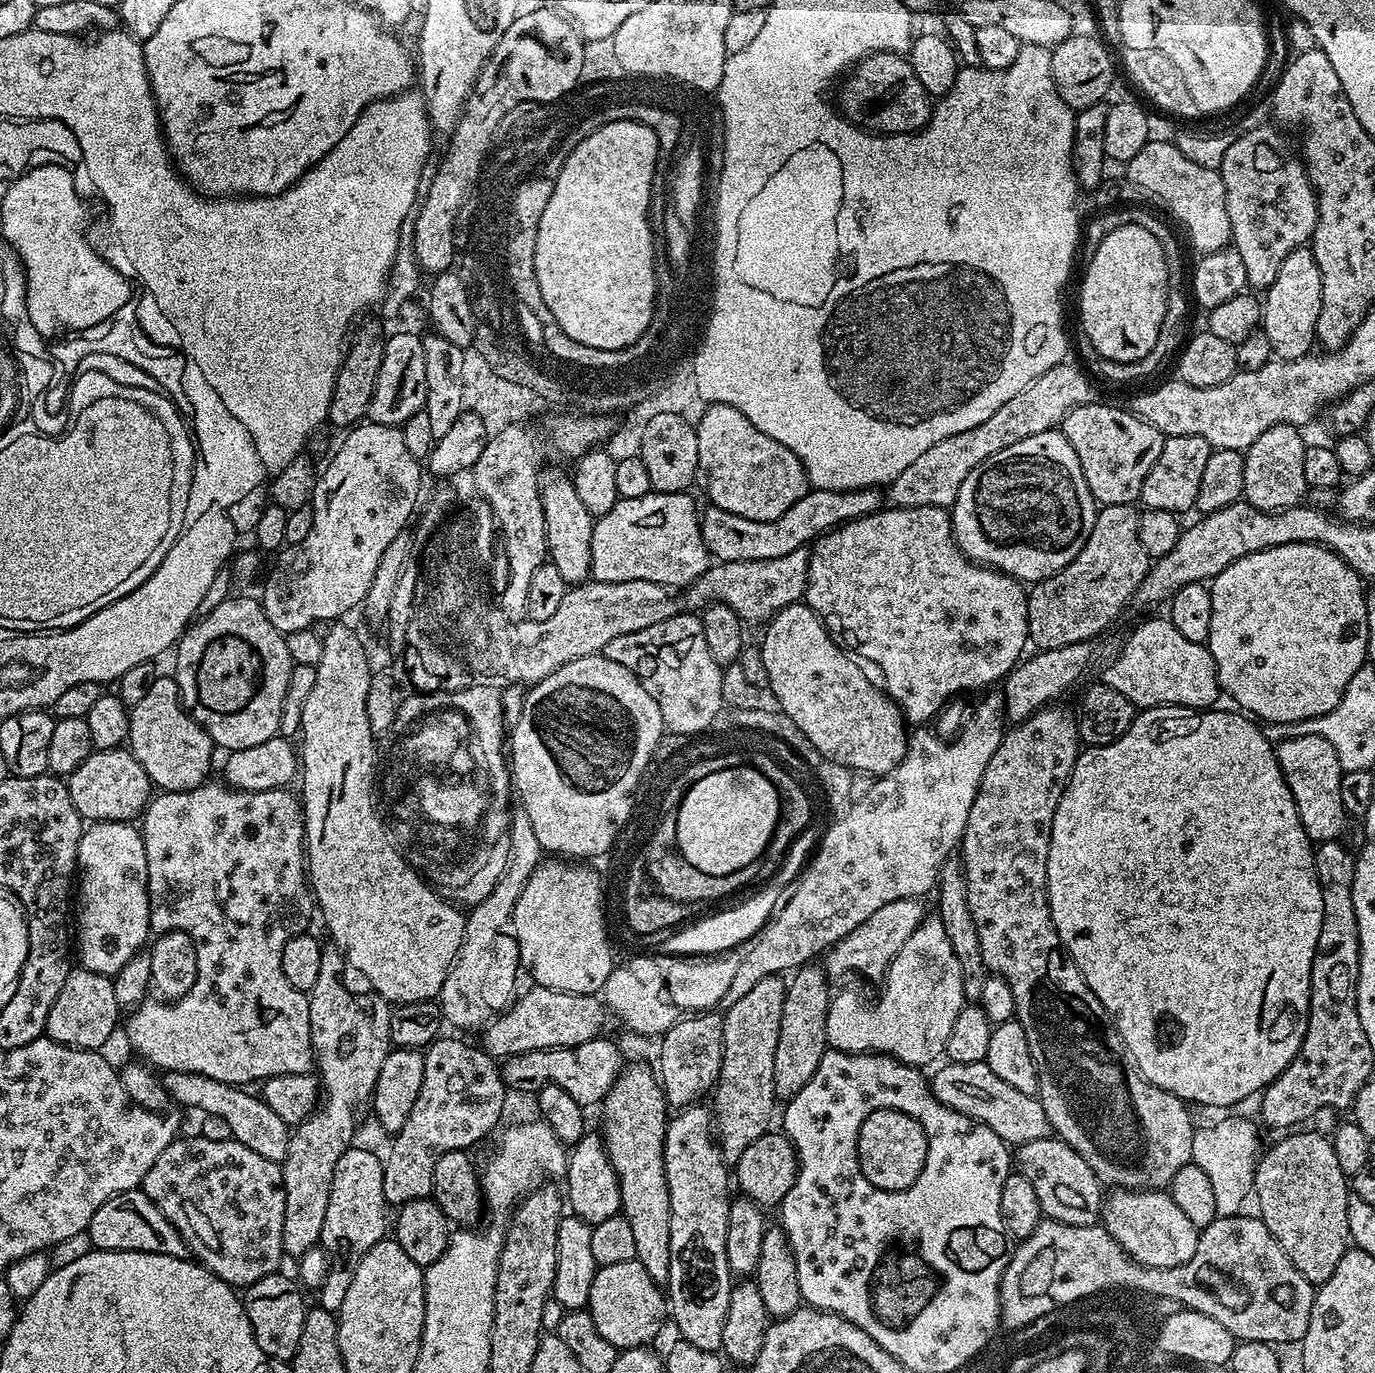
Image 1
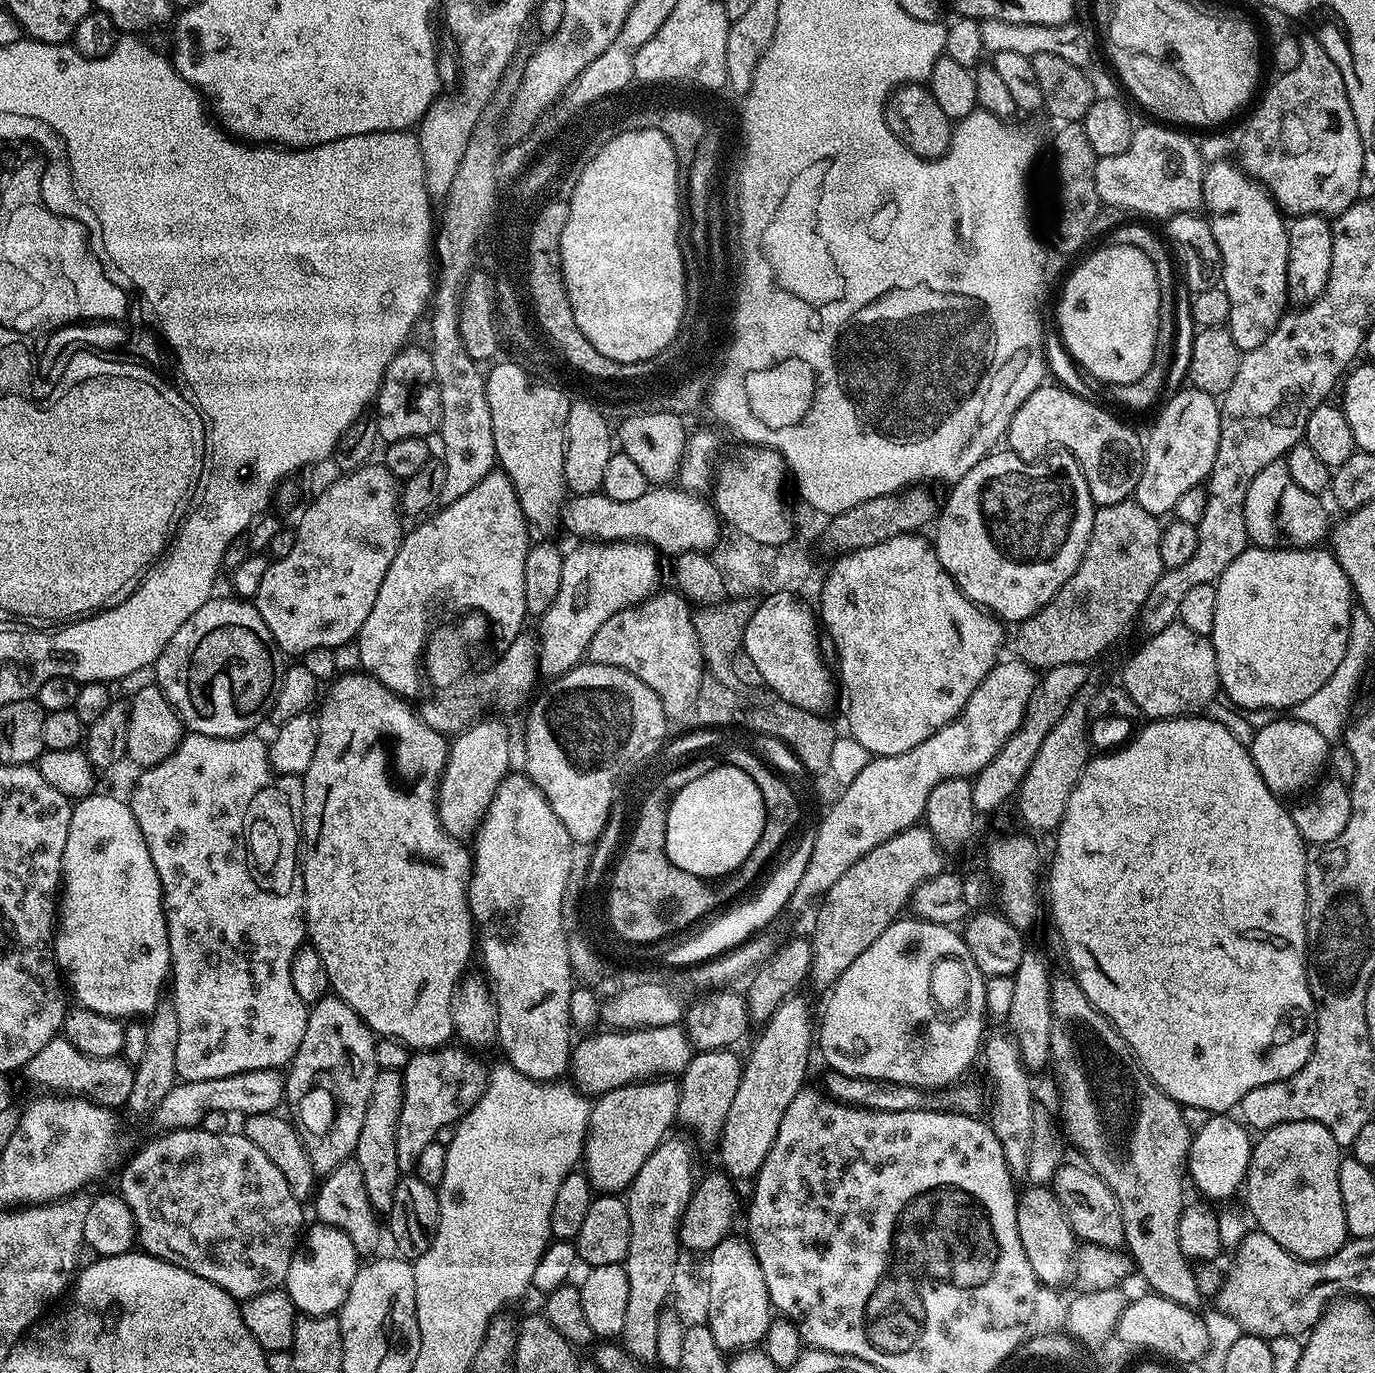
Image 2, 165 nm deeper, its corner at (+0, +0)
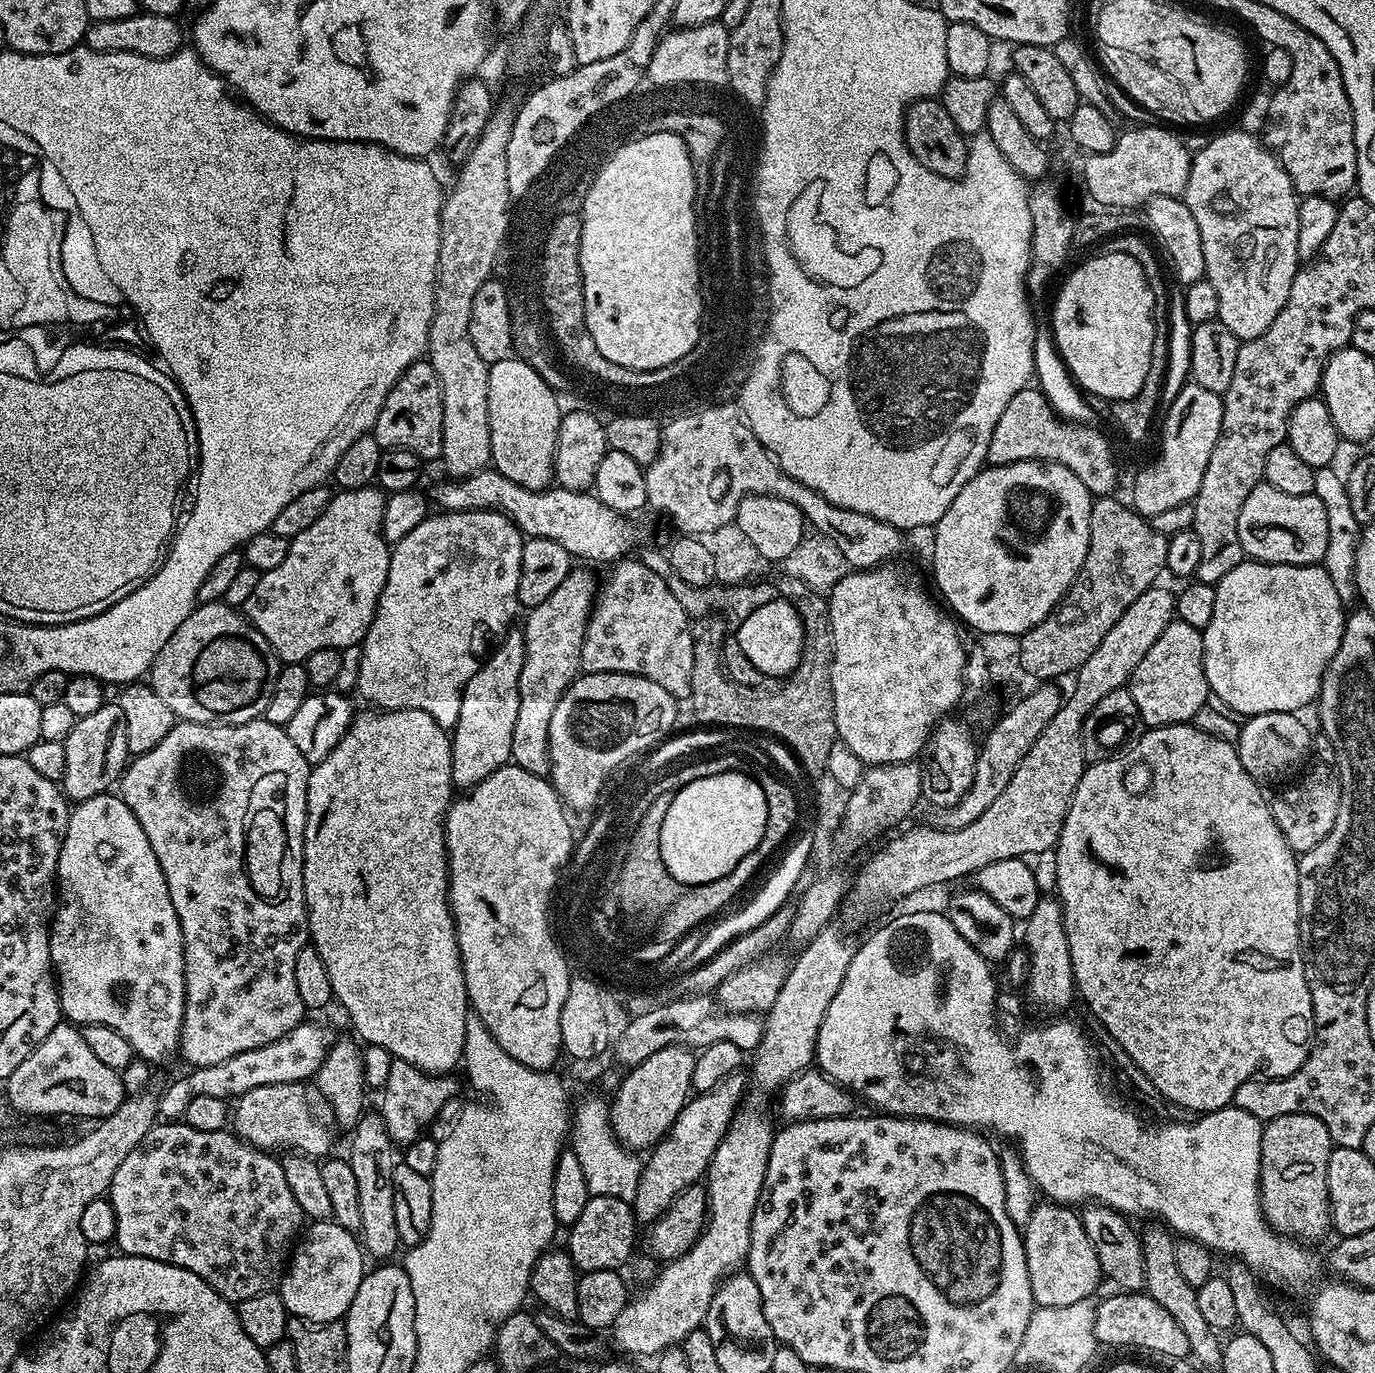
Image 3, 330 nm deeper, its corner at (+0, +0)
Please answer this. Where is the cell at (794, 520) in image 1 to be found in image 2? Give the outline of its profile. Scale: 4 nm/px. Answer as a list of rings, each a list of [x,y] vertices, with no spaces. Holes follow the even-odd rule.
[[[679,486],[649,487],[648,492],[634,498],[634,502],[614,502],[608,496],[595,492],[572,496],[565,503],[562,524],[584,542],[638,540],[652,545],[661,553],[711,553],[721,543],[722,521],[716,515],[715,507],[703,495]]]

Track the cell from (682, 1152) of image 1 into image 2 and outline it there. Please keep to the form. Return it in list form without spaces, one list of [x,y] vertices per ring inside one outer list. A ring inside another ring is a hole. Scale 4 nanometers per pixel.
[[[719,1048],[709,1052],[696,1052],[678,1080],[680,1085],[680,1101],[676,1111],[677,1121],[681,1125],[684,1123],[704,1144],[715,1145],[719,1141],[720,1132],[724,1128],[726,1114],[730,1114],[730,1102],[734,1102],[734,1093],[738,1091],[742,1060],[741,1057],[736,1057],[734,1053],[735,1051],[727,1048]]]

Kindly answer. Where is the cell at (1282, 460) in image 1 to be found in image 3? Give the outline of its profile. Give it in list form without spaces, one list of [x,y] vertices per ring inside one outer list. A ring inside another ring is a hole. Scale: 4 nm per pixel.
[[[1261,483],[1250,490],[1242,510],[1238,510],[1238,542],[1242,542],[1245,557],[1261,560],[1263,564],[1293,564],[1306,566],[1320,564],[1326,554],[1326,506],[1314,494],[1299,496],[1274,490],[1274,486]]]

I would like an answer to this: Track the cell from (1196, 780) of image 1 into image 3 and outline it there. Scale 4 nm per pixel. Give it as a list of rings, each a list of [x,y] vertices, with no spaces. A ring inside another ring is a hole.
[[[1195,723],[1168,724],[1164,728],[1148,728],[1145,736],[1133,746],[1129,752],[1121,756],[1112,756],[1109,760],[1100,760],[1097,764],[1089,763],[1084,769],[1082,778],[1072,795],[1072,801],[1068,807],[1068,813],[1062,826],[1062,834],[1058,838],[1054,851],[1057,854],[1057,882],[1055,895],[1060,901],[1064,911],[1064,925],[1066,926],[1066,942],[1070,942],[1070,962],[1072,963],[1072,977],[1076,980],[1075,991],[1088,1003],[1090,1011],[1096,1015],[1096,1020],[1112,1035],[1112,1040],[1136,1063],[1136,1068],[1169,1100],[1180,1108],[1189,1108],[1192,1114],[1203,1114],[1216,1112],[1219,1108],[1231,1105],[1234,1098],[1234,1090],[1242,1086],[1242,1082],[1253,1079],[1257,1074],[1264,1078],[1275,1078],[1278,1076],[1289,1076],[1306,1062],[1310,1041],[1314,1031],[1312,1018],[1312,999],[1308,983],[1304,977],[1304,956],[1300,953],[1300,899],[1298,898],[1298,882],[1300,881],[1300,870],[1298,867],[1297,853],[1292,851],[1286,842],[1282,830],[1278,830],[1278,822],[1274,822],[1274,814],[1269,797],[1264,797],[1261,785],[1250,774],[1246,774],[1246,766],[1236,753],[1235,743],[1219,740],[1200,728],[1195,728]]]

